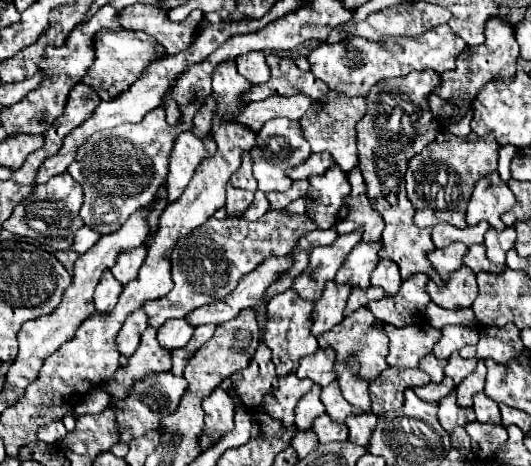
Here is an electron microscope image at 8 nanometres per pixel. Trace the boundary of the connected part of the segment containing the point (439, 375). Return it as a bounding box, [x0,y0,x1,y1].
[419,353,447,383]

